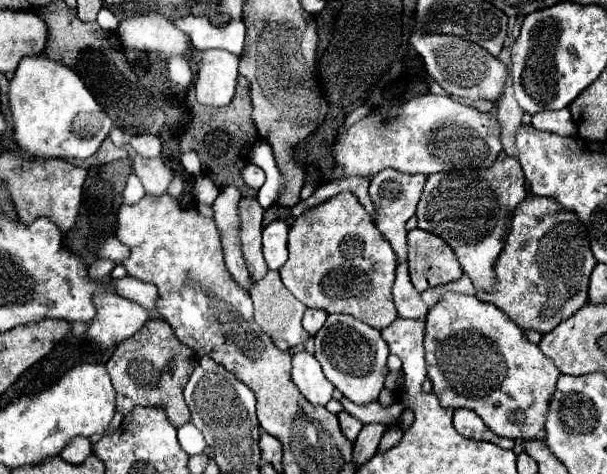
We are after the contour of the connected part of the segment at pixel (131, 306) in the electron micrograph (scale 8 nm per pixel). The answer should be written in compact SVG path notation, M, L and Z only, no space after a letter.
M116 293L96 295L94 303L98 313L90 323L86 335L100 349L120 345L124 339L130 339L136 331L140 331L148 321L146 309Z

